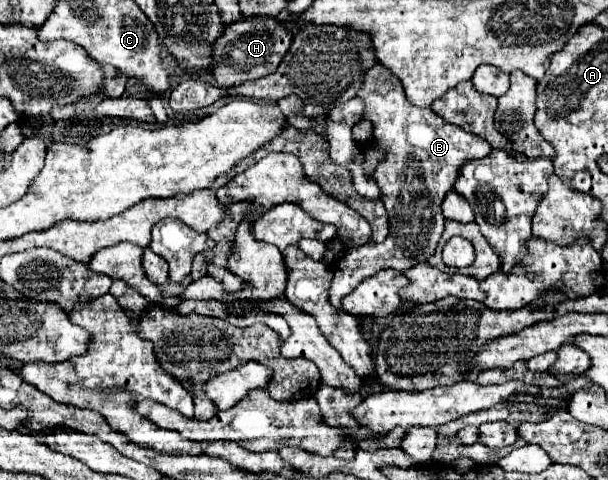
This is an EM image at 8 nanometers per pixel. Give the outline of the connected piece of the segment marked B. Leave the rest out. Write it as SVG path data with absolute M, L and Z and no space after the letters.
M380 63L374 65L372 71L366 73L364 85L358 91L358 97L362 97L366 103L364 117L368 121L372 121L376 147L384 153L384 159L376 165L372 177L382 189L382 203L390 215L390 233L388 233L386 241L376 243L374 247L348 249L348 253L338 261L336 271L334 271L334 279L332 279L332 287L330 287L330 303L334 303L334 307L340 307L340 299L344 295L354 291L354 287L362 279L372 277L380 269L392 267L392 269L406 271L418 263L424 263L436 251L436 245L444 233L444 215L442 215L444 195L454 187L454 183L460 175L460 169L468 161L484 159L492 151L492 145L486 139L482 139L474 133L468 133L458 125L446 123L430 107L414 107L412 103L408 103L398 79L394 79L394 75L390 75L390 71Z

